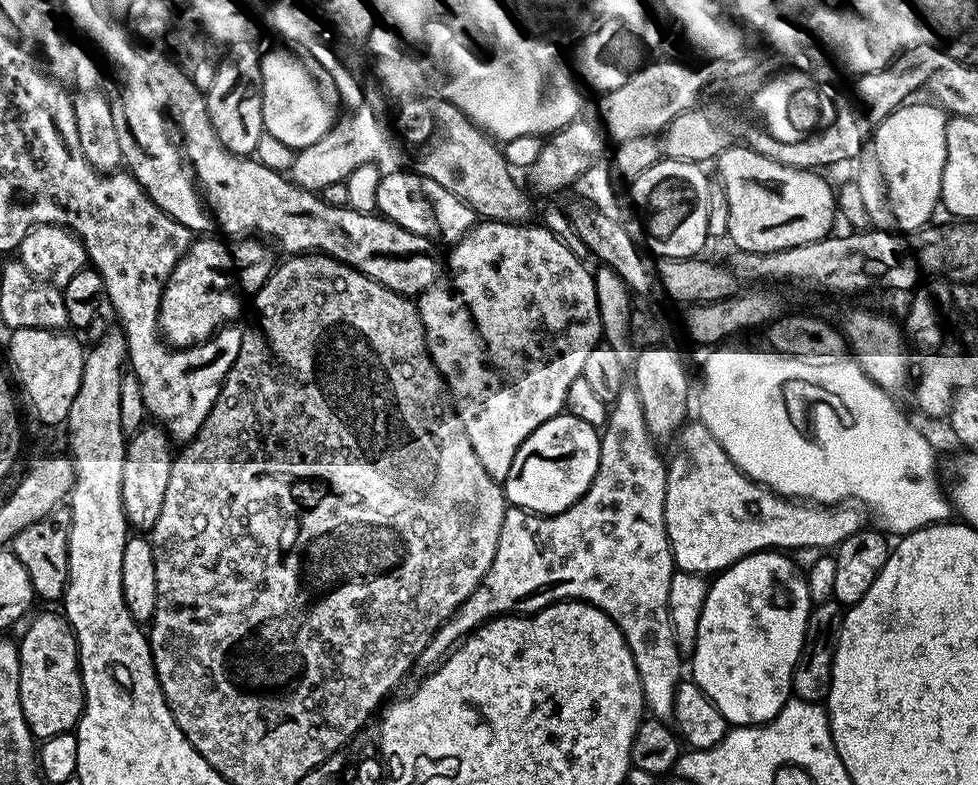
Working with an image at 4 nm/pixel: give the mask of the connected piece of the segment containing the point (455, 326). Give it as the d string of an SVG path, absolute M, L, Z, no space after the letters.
M481 219L472 225L466 235L451 245L449 252L452 253L447 253L446 256L446 275L439 284L430 286L418 297L424 337L428 343L430 358L448 386L448 394L452 398L458 418L462 418L462 426L466 426L466 434L470 437L470 446L474 446L474 454L478 454L478 462L486 466L486 474L490 474L490 478L503 482L506 474L510 474L510 462L514 462L514 454L518 454L518 446L522 446L522 442L526 442L526 438L530 438L530 434L534 434L538 426L542 426L550 418L559 416L565 411L566 390L570 390L570 382L582 376L582 366L590 355L590 350L594 350L594 346L601 343L596 278L593 269L591 267L588 269L586 266L588 264L576 257L551 227L539 228L536 222L511 224Z

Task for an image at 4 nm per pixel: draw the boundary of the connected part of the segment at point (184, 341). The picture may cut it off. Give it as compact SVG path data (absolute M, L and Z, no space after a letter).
M202 236L198 239L195 239L188 248L188 252L184 254L183 258L175 264L174 270L168 276L168 280L164 284L164 290L159 304L159 328L165 343L168 343L171 347L188 348L190 345L200 344L201 342L208 340L209 337L213 335L213 333L219 331L221 328L233 323L234 321L237 321L239 319L237 316L242 308L243 296L254 296L257 290L259 290L261 286L268 281L269 275L272 273L272 270L276 265L276 258L274 258L273 252L268 248L270 246L267 243L264 243L265 245L257 244L255 241L257 239L255 237L250 236L239 239L238 241L229 243L232 244L230 246L226 246L222 242L216 243L214 239L216 238L212 236Z

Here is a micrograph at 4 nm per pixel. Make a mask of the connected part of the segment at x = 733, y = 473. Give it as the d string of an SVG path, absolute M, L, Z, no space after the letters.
M699 422L685 423L683 427L675 433L674 445L676 444L676 453L672 456L672 461L667 461L668 481L666 482L666 498L664 499L664 525L666 526L666 534L668 535L668 545L672 548L672 563L681 572L698 572L701 574L719 574L730 565L736 564L744 556L753 556L755 552L763 552L765 550L789 550L788 548L820 548L816 550L832 550L837 544L842 543L846 538L850 538L850 534L859 532L865 527L866 516L859 507L849 506L847 503L842 504L814 504L811 502L797 502L792 498L777 496L769 488L763 484L755 484L744 471L739 468L726 454L726 450L722 450L722 446L710 434L710 430L706 430L706 426Z

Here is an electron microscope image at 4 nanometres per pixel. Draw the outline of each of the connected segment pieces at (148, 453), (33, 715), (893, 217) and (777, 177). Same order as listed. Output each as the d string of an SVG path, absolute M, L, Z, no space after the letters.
M159 426L139 428L131 433L127 441L122 462L122 506L129 529L137 533L151 533L158 522L158 514L162 514L162 501L166 499L166 486L170 482L174 459L174 448L171 446L168 433Z
M59 611L44 612L41 616L33 615L29 629L19 637L20 653L20 701L22 714L33 737L45 740L54 734L71 732L80 723L80 714L84 711L84 683L80 677L80 652L76 649L76 635L72 627Z
M909 102L904 107L899 108L896 112L891 112L884 121L876 128L872 134L872 139L868 141L866 151L863 153L862 161L864 165L860 168L858 179L860 181L860 189L862 190L862 202L866 202L866 210L870 214L872 224L877 229L887 230L889 232L898 232L901 234L916 234L920 229L929 223L928 220L932 216L932 211L938 208L940 204L940 191L942 190L942 170L946 166L946 154L948 153L948 122L949 113L945 111L939 104L928 102L929 104L916 104L920 102Z
M729 146L724 152L721 152L719 156L715 157L714 165L720 171L720 178L724 182L722 185L722 191L727 198L728 202L728 222L729 228L727 233L727 239L732 239L732 248L741 252L773 252L774 250L790 250L794 246L806 246L806 242L818 242L822 238L833 235L834 229L832 228L838 221L838 209L836 206L836 192L834 188L828 185L827 175L821 174L819 171L811 168L795 168L794 166L788 166L782 162L776 162L774 158L766 158L766 154L758 154L754 149L747 146Z

